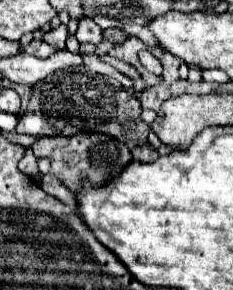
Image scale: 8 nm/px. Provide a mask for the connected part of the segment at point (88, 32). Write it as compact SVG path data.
M82 18L78 30L76 30L76 38L80 44L84 42L92 42L92 44L100 44L102 40L102 28L94 22L94 20L88 20L88 18Z

